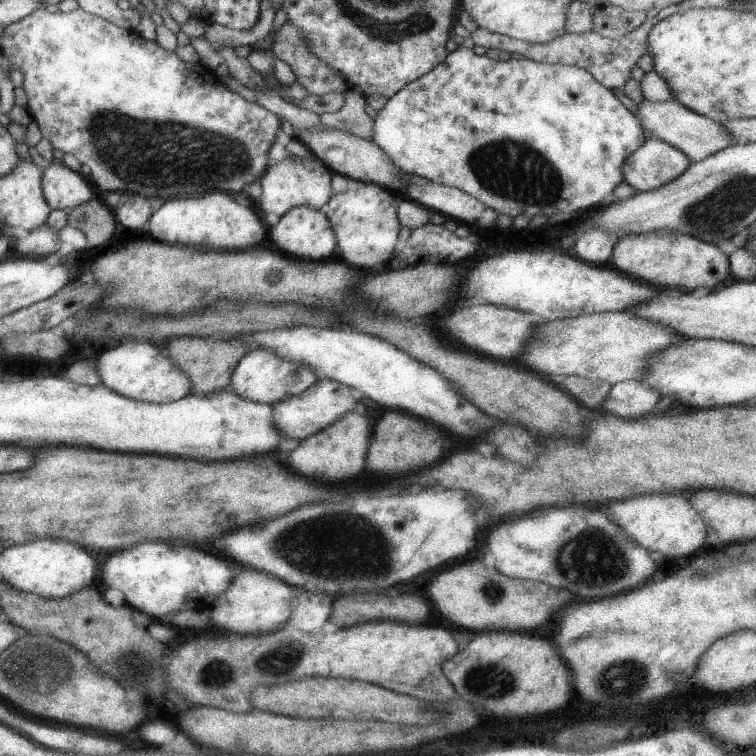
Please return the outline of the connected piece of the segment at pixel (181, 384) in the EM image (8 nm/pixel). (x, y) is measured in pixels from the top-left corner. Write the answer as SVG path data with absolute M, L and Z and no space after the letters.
M148 341L123 342L115 348L104 350L97 358L94 369L99 374L99 385L129 400L155 404L170 403L188 395L191 390L187 374L175 368L167 355L161 354L160 346Z

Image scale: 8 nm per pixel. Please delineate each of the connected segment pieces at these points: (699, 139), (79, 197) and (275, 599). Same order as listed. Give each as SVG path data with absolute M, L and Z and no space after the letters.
M643 99L637 104L635 116L645 134L645 138L655 138L677 147L681 150L690 162L697 162L707 158L710 154L715 154L718 150L735 145L731 136L723 130L721 123L710 118L695 114L674 100L665 102L647 102Z
M51 160L41 175L41 194L53 209L69 210L96 195L78 171L69 169L63 162Z
M250 568L236 570L227 590L217 594L209 607L210 622L219 630L240 635L260 635L287 624L293 603L291 587L275 576Z

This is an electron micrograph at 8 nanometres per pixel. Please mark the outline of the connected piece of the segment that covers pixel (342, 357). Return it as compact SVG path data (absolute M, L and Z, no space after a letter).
M293 326L245 334L239 336L235 342L245 344L247 349L252 348L252 345L265 348L275 352L283 360L305 364L311 368L316 379L340 382L358 395L373 400L375 404L381 404L383 408L406 412L434 424L446 435L471 438L483 430L493 430L497 424L485 412L465 400L437 370L411 358L387 340L356 331L349 326L341 329Z

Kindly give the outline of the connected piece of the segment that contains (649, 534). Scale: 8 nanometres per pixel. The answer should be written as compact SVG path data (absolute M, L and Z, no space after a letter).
M661 493L634 496L627 500L607 504L611 522L624 528L625 534L641 548L663 554L666 558L689 560L689 556L703 554L699 548L705 544L707 529L697 510L687 502L688 493Z

